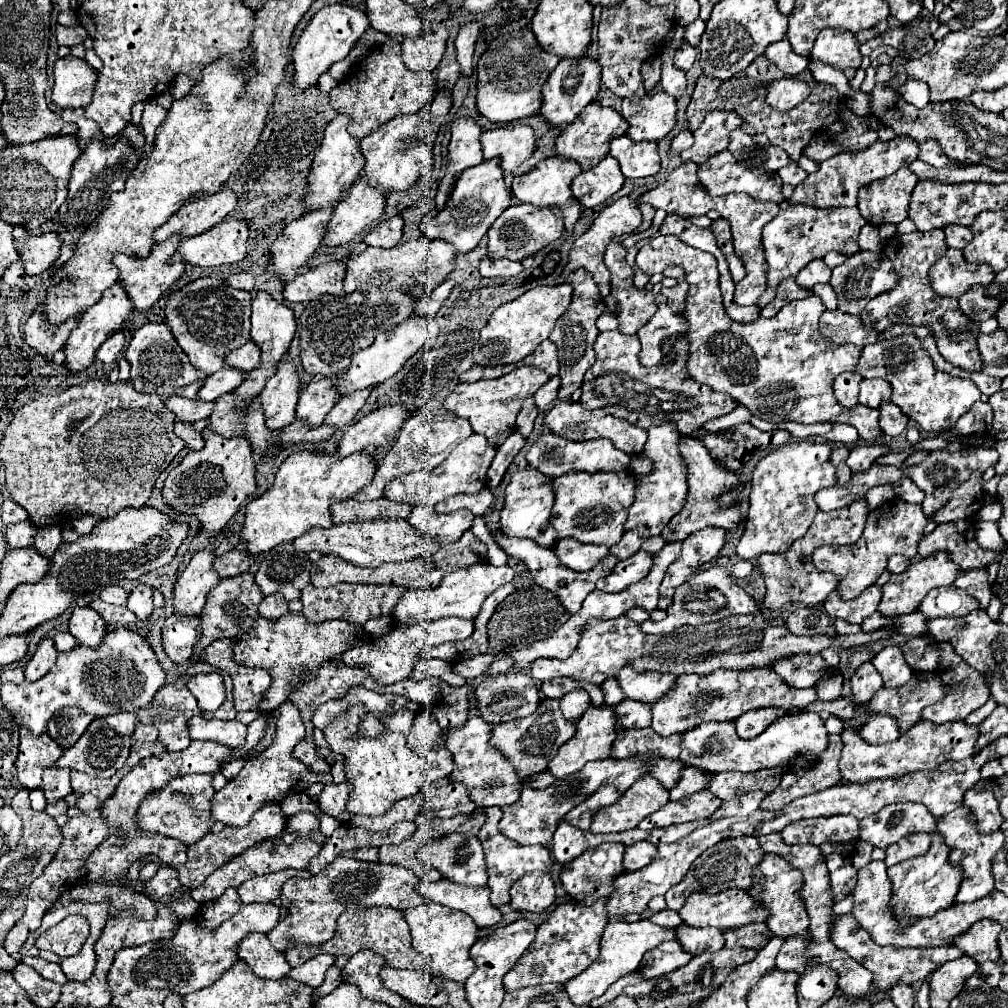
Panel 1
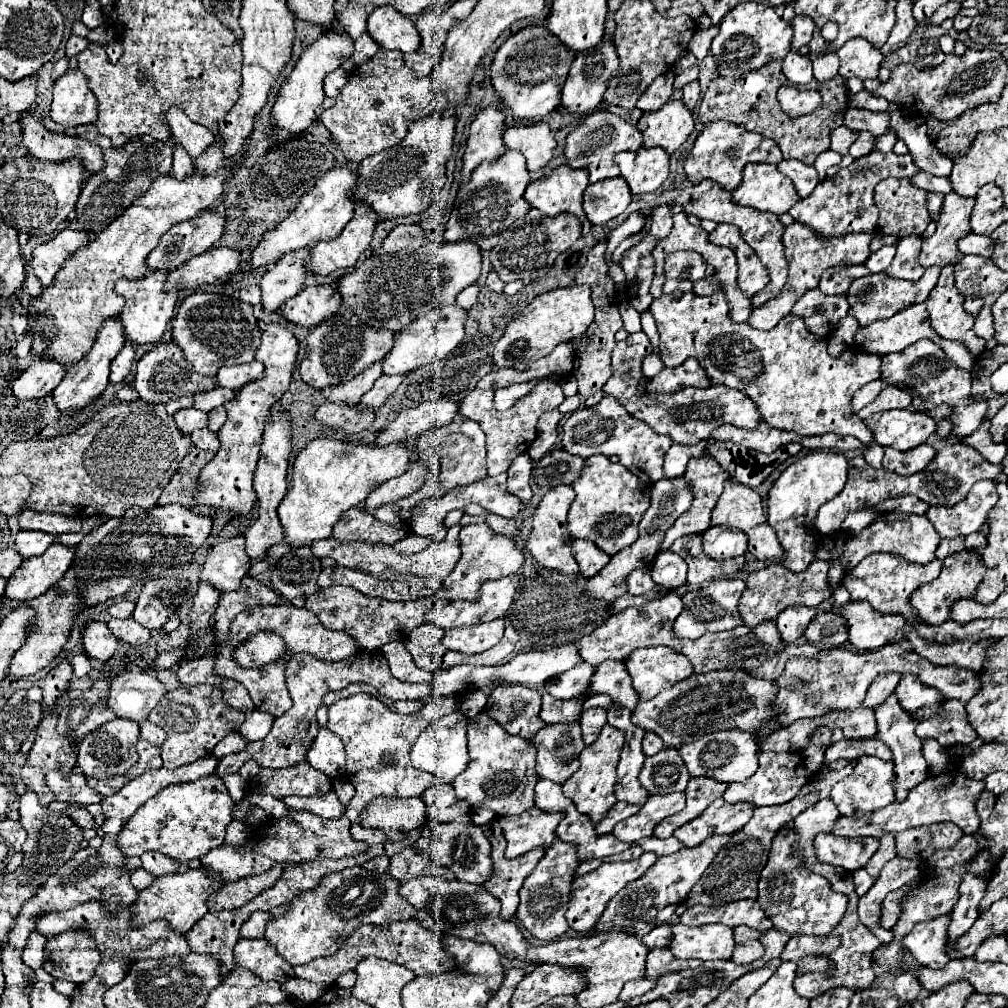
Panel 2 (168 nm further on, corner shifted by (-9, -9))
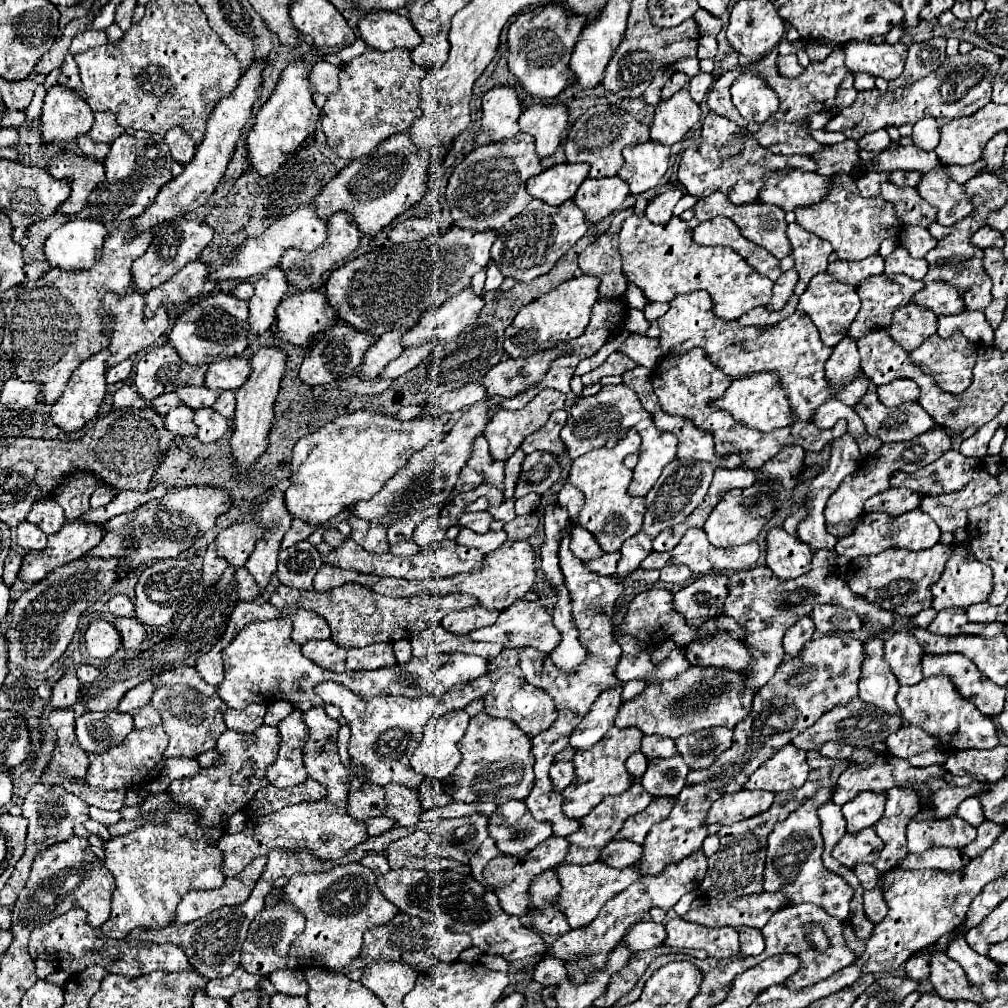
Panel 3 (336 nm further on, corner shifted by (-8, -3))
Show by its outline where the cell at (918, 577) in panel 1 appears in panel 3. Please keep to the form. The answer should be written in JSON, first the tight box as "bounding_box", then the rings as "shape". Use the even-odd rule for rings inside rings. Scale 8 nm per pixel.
{"bounding_box":[931,543,993,611],"shape":[[[961,543],[953,549],[953,555],[939,579],[939,583],[935,583],[931,587],[931,593],[933,593],[933,609],[935,611],[941,611],[941,609],[947,609],[947,607],[971,607],[975,603],[983,603],[987,601],[987,597],[991,595],[993,591],[993,571],[989,565],[985,563],[979,563],[973,555],[973,551],[969,551],[969,545],[967,543]]]}

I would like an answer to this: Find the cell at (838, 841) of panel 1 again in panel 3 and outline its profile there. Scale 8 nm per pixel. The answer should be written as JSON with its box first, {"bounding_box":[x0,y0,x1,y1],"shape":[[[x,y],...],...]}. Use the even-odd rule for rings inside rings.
{"bounding_box":[833,827,881,869],"shape":[[[873,827],[861,831],[861,835],[845,835],[841,839],[841,843],[837,843],[837,847],[833,849],[833,857],[853,869],[857,865],[863,865],[863,863],[873,863],[879,853],[881,853],[881,839],[877,839],[877,833],[873,831]]]}

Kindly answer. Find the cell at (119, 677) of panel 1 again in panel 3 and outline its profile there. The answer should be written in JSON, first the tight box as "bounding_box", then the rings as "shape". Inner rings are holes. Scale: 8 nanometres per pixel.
{"bounding_box":[119,681,155,713],"shape":[[[145,681],[145,683],[133,687],[133,689],[121,699],[119,711],[121,711],[121,713],[133,713],[135,709],[147,705],[147,703],[151,701],[153,691],[155,691],[155,683],[153,683],[153,681]]]}

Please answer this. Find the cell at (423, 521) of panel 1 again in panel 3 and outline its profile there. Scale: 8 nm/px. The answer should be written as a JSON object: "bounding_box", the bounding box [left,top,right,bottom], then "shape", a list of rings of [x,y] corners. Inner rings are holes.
{"bounding_box":[389,541,419,557],"shape":[[[403,541],[403,543],[395,543],[389,547],[391,555],[401,555],[401,557],[409,557],[409,555],[417,555],[419,553],[419,545],[415,541]]]}

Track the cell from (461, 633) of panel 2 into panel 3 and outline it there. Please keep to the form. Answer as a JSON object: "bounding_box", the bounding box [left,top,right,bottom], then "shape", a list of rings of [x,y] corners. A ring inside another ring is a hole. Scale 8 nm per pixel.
{"bounding_box":[469,599,561,653],"shape":[[[519,599],[505,611],[501,611],[497,623],[493,627],[485,627],[481,631],[473,631],[469,635],[475,641],[489,641],[489,643],[499,643],[503,649],[513,649],[513,647],[537,647],[539,651],[551,653],[559,643],[561,643],[561,633],[553,625],[553,617],[535,601],[525,601]]]}

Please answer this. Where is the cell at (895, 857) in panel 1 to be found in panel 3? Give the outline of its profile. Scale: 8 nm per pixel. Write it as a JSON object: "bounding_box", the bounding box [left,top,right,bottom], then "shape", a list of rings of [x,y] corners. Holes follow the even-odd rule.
{"bounding_box":[963,821,1005,857],"shape":[[[983,821],[979,827],[977,827],[977,839],[973,843],[969,843],[963,851],[965,855],[969,857],[979,857],[985,849],[989,849],[995,839],[1005,831],[1003,825],[997,825],[997,823],[991,823],[991,821]]]}

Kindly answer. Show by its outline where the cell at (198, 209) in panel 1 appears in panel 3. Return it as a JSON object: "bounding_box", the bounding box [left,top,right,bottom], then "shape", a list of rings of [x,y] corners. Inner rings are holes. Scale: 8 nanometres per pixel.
{"bounding_box":[131,219,213,295],"shape":[[[173,219],[169,223],[161,223],[153,229],[153,241],[143,257],[133,261],[131,275],[133,275],[133,289],[141,295],[149,293],[151,289],[159,287],[167,279],[171,279],[179,269],[183,269],[189,261],[197,261],[201,251],[211,243],[213,229],[209,225],[189,221],[189,219]]]}

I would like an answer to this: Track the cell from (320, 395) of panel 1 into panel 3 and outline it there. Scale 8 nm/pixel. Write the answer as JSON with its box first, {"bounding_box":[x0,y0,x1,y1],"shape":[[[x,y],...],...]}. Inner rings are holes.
{"bounding_box":[359,327,409,379],"shape":[[[403,327],[403,329],[393,329],[393,331],[387,331],[383,333],[375,343],[373,347],[367,349],[367,355],[361,363],[361,369],[359,373],[369,379],[369,377],[377,377],[393,359],[397,359],[403,351],[403,345],[401,345],[401,337],[403,333],[407,331],[409,327]]]}

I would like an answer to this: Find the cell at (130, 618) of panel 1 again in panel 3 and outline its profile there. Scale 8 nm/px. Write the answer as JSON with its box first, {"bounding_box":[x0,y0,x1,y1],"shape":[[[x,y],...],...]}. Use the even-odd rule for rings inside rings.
{"bounding_box":[115,617,145,649],"shape":[[[135,617],[133,619],[119,619],[115,625],[123,637],[125,649],[137,649],[141,645],[141,641],[145,637],[145,629]]]}

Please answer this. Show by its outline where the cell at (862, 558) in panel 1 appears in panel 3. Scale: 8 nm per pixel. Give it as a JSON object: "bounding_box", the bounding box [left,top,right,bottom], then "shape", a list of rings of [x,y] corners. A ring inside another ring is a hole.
{"bounding_box":[835,509,941,559],"shape":[[[921,509],[907,511],[899,517],[891,517],[887,513],[867,513],[865,523],[861,523],[861,527],[857,527],[857,531],[853,535],[849,535],[849,539],[839,539],[835,545],[835,551],[837,551],[837,555],[843,555],[845,559],[857,559],[863,555],[865,557],[877,555],[877,553],[891,549],[891,547],[929,549],[935,543],[939,543],[939,535],[941,535],[939,527]]]}

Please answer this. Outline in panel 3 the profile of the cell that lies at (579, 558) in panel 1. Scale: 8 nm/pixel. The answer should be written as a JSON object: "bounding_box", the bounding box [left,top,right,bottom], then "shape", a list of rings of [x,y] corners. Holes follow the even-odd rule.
{"bounding_box":[569,525,603,561],"shape":[[[573,525],[573,529],[571,529],[571,545],[569,547],[571,547],[573,555],[579,557],[581,561],[593,559],[593,557],[597,557],[597,555],[603,553],[597,547],[595,537],[589,531],[585,531],[585,527],[581,527],[581,525]]]}

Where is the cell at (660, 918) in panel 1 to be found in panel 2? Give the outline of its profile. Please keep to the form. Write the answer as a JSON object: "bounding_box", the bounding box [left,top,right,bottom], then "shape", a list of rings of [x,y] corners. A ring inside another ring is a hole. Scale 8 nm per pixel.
{"bounding_box":[642,923,672,949],"shape":[[[658,923],[648,935],[642,937],[642,941],[650,949],[654,949],[654,947],[666,947],[672,941],[670,935],[672,935],[672,923]]]}

